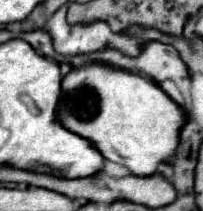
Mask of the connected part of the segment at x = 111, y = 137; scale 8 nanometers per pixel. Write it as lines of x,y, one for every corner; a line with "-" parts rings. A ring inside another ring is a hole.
87,64
83,68
71,70
63,78
61,86
63,100
57,108
57,118
63,122
65,128
89,138
101,150
101,154
105,154
107,160
129,166
129,170
135,176
153,176
159,164
175,156
181,140
179,134
185,124
185,112
153,80
147,80
145,76
131,74
125,70
115,70
105,64

